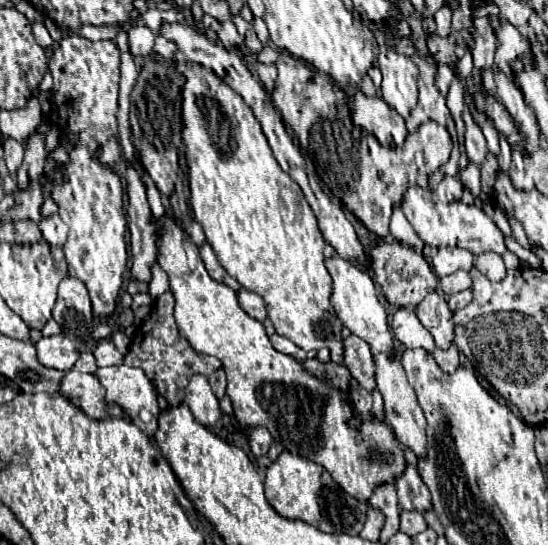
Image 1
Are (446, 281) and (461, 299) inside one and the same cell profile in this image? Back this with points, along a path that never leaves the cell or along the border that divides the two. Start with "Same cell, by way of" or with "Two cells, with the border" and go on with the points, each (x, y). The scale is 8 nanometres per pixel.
Two cells, with the border (448, 297), (451, 296), (451, 294), (456, 294), (457, 292), (467, 290), (467, 288), (472, 288)

